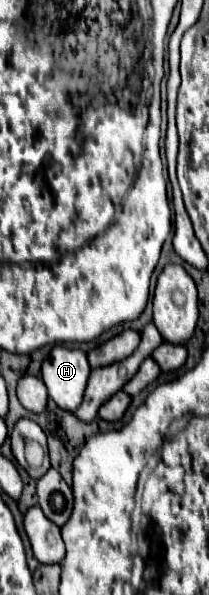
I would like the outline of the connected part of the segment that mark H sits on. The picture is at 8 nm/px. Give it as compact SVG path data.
M55 345L43 361L41 377L47 385L49 397L67 411L77 411L83 401L87 379L91 373L87 355L81 349L67 349Z

